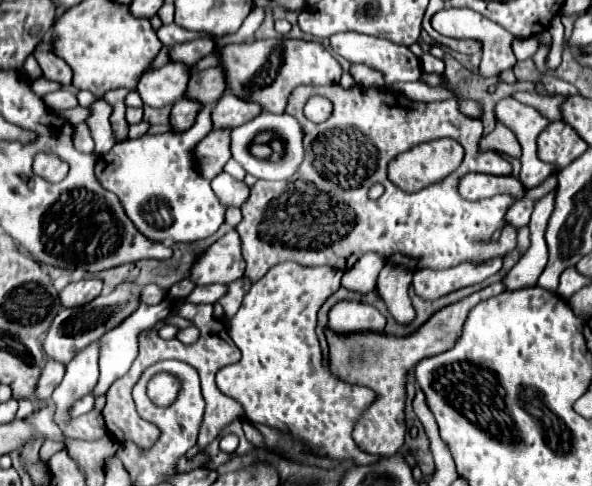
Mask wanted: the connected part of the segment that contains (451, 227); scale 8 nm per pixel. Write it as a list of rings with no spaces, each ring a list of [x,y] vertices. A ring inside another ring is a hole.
[[[339,84],[331,86],[299,86],[293,90],[287,114],[295,116],[303,126],[303,146],[305,158],[299,170],[281,182],[267,182],[257,180],[251,188],[249,200],[243,204],[243,220],[237,226],[237,232],[243,242],[243,258],[247,262],[245,274],[251,282],[261,280],[267,270],[281,262],[297,262],[303,266],[331,266],[337,270],[347,270],[349,256],[359,260],[367,252],[377,252],[387,264],[403,264],[409,270],[431,268],[431,270],[447,270],[451,266],[463,262],[487,262],[491,258],[505,258],[517,246],[517,228],[505,220],[507,210],[517,202],[515,196],[505,194],[499,198],[489,198],[481,202],[467,202],[457,194],[457,182],[467,172],[485,172],[485,174],[503,174],[511,176],[511,164],[499,152],[479,152],[477,142],[483,134],[481,120],[467,118],[459,112],[457,100],[443,100],[443,102],[415,102],[403,94],[385,88],[365,88],[355,84],[353,88],[343,88]],[[311,96],[325,96],[333,102],[333,114],[329,120],[315,124],[303,116],[303,104]],[[437,138],[455,138],[465,148],[465,160],[441,182],[435,182],[415,194],[405,194],[387,178],[387,164],[397,154],[417,146],[419,142],[437,140]],[[373,184],[383,184],[385,194],[377,200],[371,200],[369,188]],[[495,230],[501,230],[501,240],[497,244],[487,242]]]

